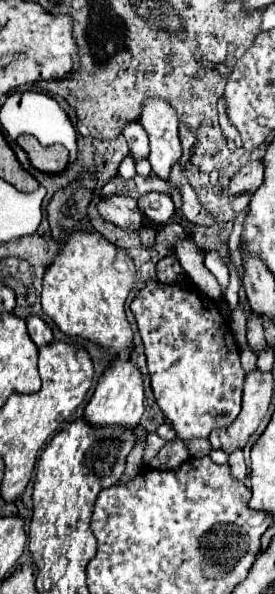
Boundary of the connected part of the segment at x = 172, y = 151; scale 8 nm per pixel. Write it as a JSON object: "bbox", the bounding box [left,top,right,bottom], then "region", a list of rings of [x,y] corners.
{"bbox":[141,98,181,180],"region":[[[149,98],[145,100],[143,114],[141,114],[141,124],[149,136],[149,164],[153,172],[161,178],[167,180],[171,174],[171,168],[175,162],[181,160],[181,144],[177,136],[177,114],[175,110],[159,98]]]}

